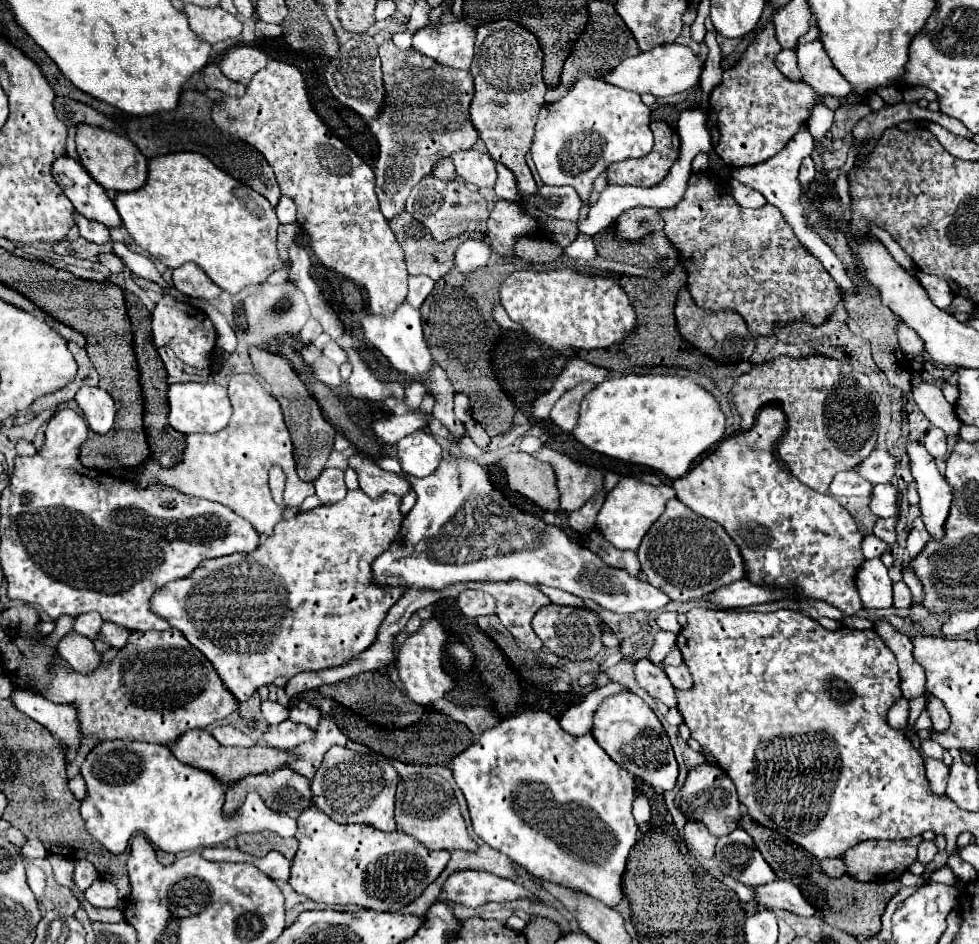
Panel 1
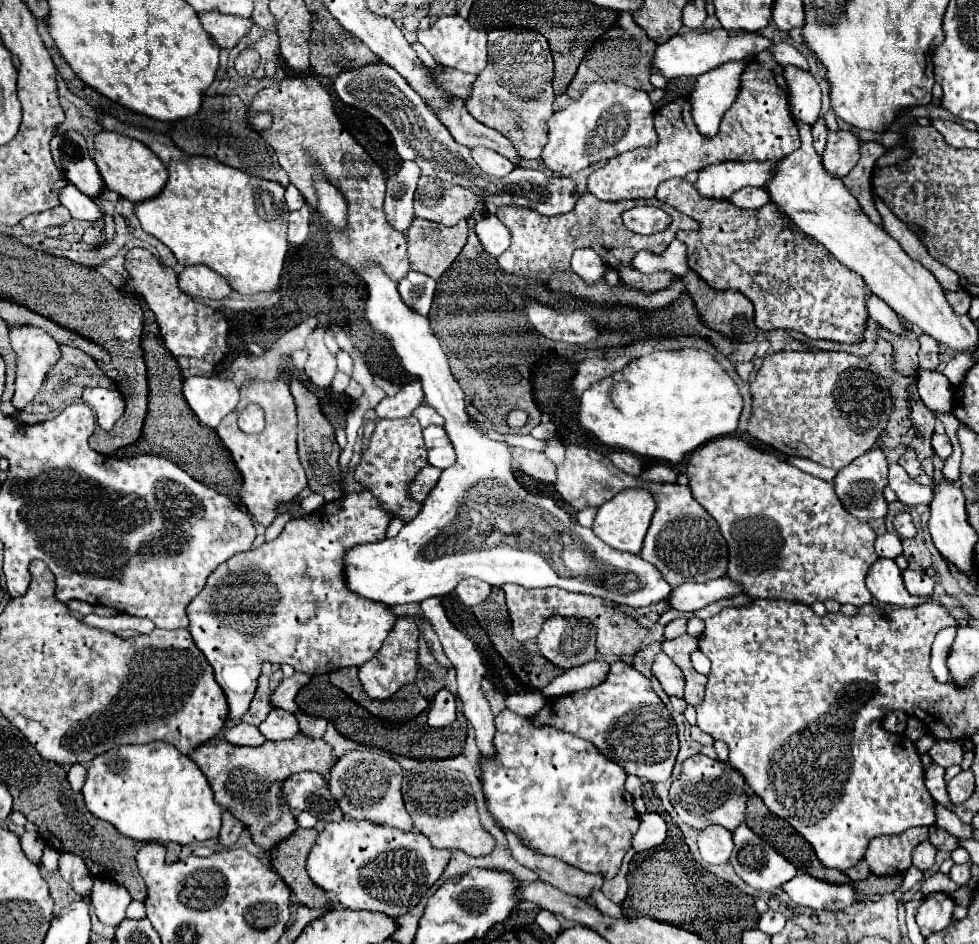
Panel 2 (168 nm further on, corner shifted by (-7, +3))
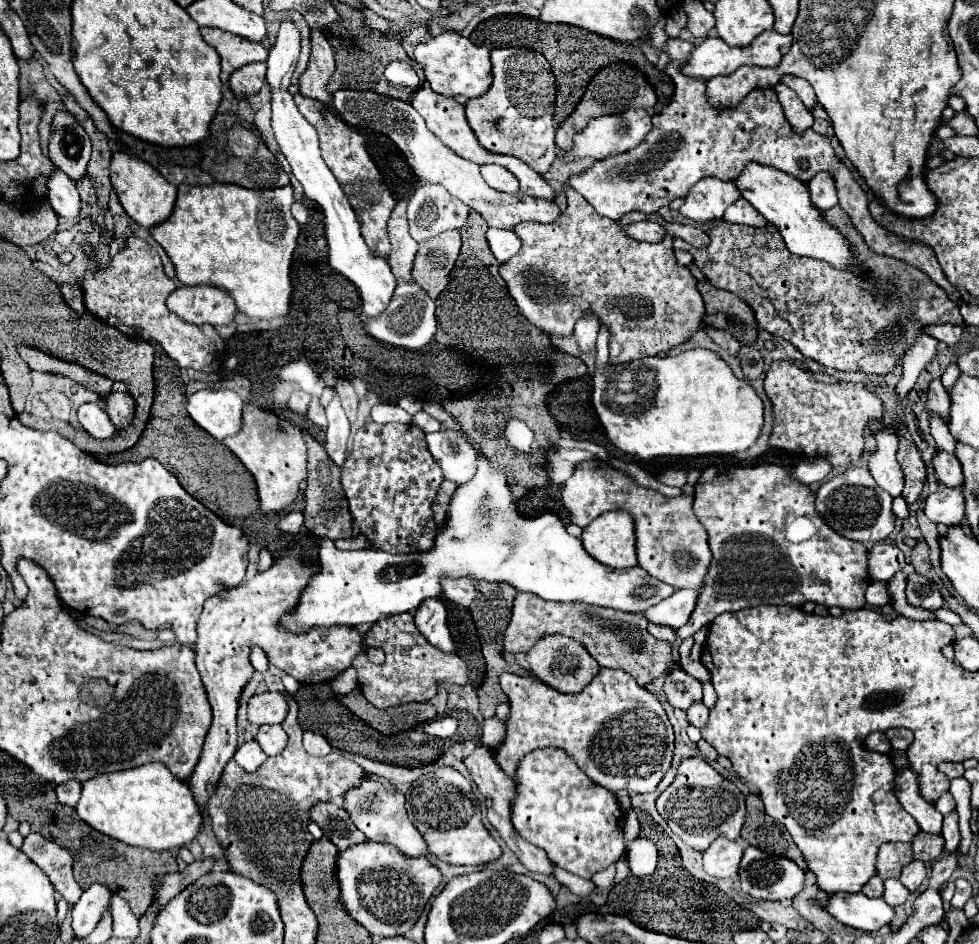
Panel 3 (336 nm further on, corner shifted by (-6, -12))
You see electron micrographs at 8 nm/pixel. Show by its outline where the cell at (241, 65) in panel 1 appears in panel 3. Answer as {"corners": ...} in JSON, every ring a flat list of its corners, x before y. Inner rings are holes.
{"corners":[[254,62,254,64,246,64,246,66,238,68,230,76,228,84,230,84,230,90,234,92,234,96,238,100,242,100,252,94,258,94,260,88,264,86,264,78,266,78,266,64]]}

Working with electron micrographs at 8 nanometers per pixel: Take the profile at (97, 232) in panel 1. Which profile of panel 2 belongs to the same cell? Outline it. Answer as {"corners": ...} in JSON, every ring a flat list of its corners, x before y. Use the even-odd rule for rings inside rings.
{"corners":[[67,185,61,193,59,193,61,205,65,205,71,211,73,219,79,221,87,221,91,225,97,225,103,219,101,209,95,205,95,201,91,201,87,195,83,195,79,189,75,189,73,185]]}

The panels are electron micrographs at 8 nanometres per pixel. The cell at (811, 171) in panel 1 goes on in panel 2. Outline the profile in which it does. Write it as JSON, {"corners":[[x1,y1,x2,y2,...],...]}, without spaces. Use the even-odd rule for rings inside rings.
{"corners":[[821,119,819,123,813,125,813,147,815,151,821,155,823,149,825,149,825,137,827,137,827,127,825,127,825,121]]}

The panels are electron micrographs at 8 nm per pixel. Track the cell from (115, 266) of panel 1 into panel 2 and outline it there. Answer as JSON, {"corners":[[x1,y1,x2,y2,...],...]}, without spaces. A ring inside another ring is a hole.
{"corners":[[89,227,83,235,83,241,89,245,89,247,105,247,105,239,101,237,101,229,99,227]]}

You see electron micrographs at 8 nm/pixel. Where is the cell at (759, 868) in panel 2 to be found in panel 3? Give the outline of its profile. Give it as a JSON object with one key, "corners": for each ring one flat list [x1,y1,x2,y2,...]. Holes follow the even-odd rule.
{"corners":[[746,848,740,864,742,890,764,900,790,900,804,886,804,870,784,856]]}

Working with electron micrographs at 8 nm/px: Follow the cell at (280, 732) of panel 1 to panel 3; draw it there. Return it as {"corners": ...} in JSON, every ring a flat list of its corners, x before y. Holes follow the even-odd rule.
{"corners":[[280,724,260,726,260,730,256,734,256,742,266,752,266,756,276,756,284,750,284,746,288,742,288,736,286,736,286,732,282,730]]}

